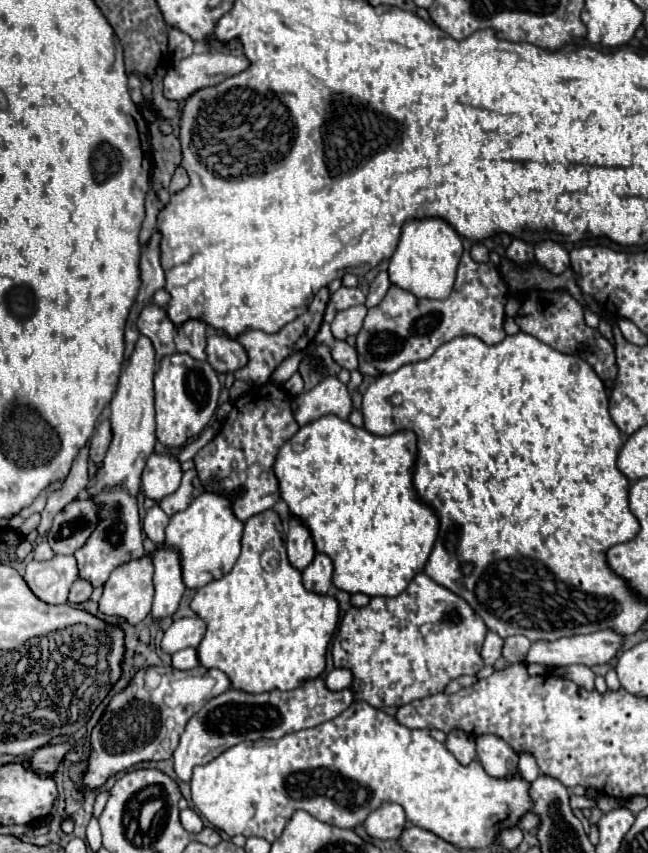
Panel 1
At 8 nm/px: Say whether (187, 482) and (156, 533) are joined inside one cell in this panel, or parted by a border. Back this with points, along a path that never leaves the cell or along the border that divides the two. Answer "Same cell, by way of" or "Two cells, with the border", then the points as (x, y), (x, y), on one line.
Two cells, with the border (147, 510), (157, 505), (159, 506), (159, 508), (163, 509), (163, 512), (166, 512), (168, 515), (170, 515)

